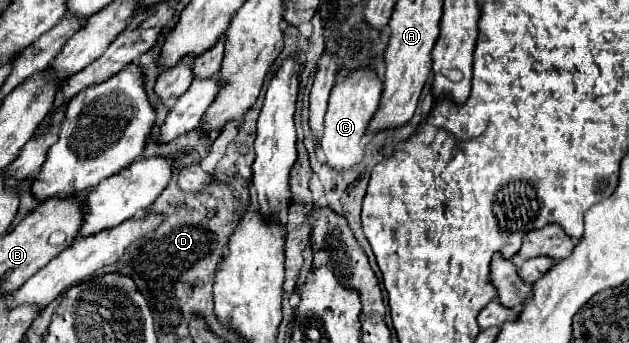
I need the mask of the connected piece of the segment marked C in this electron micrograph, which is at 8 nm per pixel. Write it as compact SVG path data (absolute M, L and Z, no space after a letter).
M361 69L355 71L347 77L343 77L331 91L327 113L325 113L325 129L323 129L323 139L321 147L327 157L327 165L335 169L337 173L349 171L351 167L359 165L365 159L365 147L371 135L367 135L369 123L377 113L379 101L381 101L381 91L383 83L379 81L377 73L371 69Z

